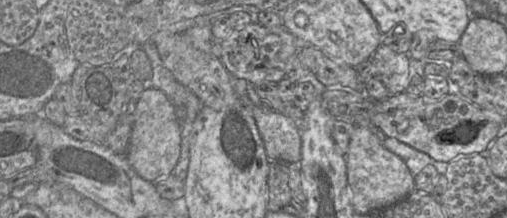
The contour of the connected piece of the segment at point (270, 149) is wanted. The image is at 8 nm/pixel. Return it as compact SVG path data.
M231 76L231 84L239 102L253 116L269 160L287 164L300 162L301 131L293 121L283 113L264 112L253 104L246 93L246 80Z

